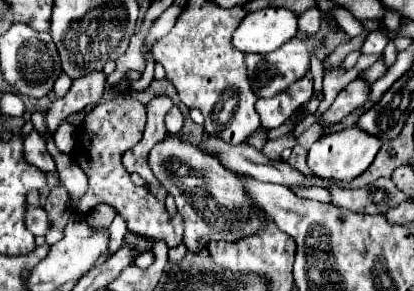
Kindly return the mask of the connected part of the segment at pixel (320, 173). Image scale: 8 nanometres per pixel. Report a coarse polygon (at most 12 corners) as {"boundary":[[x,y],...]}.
{"boundary":[[359,127],[327,133],[307,155],[317,177],[351,181],[381,141]]}

